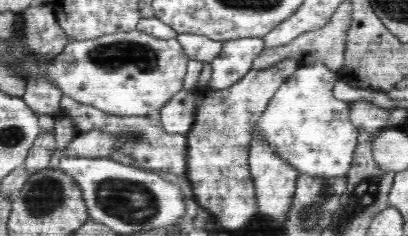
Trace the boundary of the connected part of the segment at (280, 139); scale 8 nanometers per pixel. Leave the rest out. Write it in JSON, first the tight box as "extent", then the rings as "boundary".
{"extent":[251,60,357,179],"boundary":[[[307,60],[298,67],[289,79],[274,93],[265,111],[259,114],[258,121],[251,131],[251,142],[261,139],[279,159],[286,161],[301,176],[345,179],[353,161],[353,151],[357,147],[357,128],[351,121],[349,104],[333,96],[333,85],[337,74],[321,61]]]}

